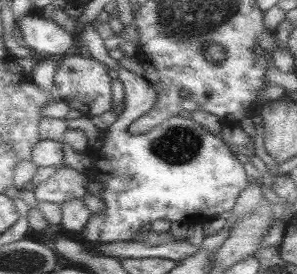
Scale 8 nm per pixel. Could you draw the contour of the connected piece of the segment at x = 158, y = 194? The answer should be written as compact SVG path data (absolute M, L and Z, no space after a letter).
M88 25L81 26L77 39L88 47L91 57L107 67L118 72L118 80L124 84L124 111L118 113L116 122L105 131L106 138L102 148L88 152L93 160L93 166L88 168L84 174L89 179L100 181L103 184L102 202L105 210L99 214L91 214L86 226L80 230L83 242L86 243L111 243L114 241L130 241L143 224L154 222L154 220L169 220L180 222L186 218L201 218L203 221L218 217L222 212L232 210L236 197L240 191L248 188L248 175L242 162L236 158L235 153L230 151L223 139L204 129L202 125L190 118L172 116L166 122L152 127L144 134L130 134L129 126L132 122L144 117L148 111L156 105L157 92L150 86L149 82L142 76L136 75L130 69L125 68L116 59L108 55L104 40Z

